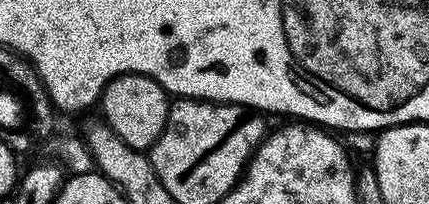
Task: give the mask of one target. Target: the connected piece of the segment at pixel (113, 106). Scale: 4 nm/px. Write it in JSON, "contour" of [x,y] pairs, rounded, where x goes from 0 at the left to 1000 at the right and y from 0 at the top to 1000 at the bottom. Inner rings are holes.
{"contour":[[[282,358],[277,377],[261,382],[233,480],[233,539],[247,569],[240,574],[245,608],[270,662],[280,662],[298,721],[324,740],[347,740],[364,681],[373,681],[399,510],[387,431],[364,407],[364,387],[338,377],[333,358]]]}

